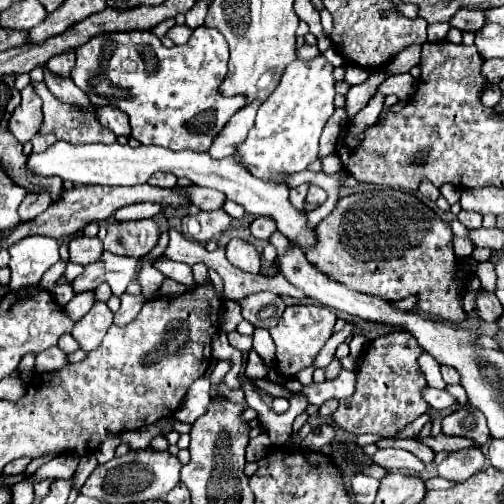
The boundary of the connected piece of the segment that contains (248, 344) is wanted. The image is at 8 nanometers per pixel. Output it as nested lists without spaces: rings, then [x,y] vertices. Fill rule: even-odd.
[[[237,331],[228,333],[229,343],[240,350],[242,353],[247,353],[252,348],[252,336],[242,335]]]

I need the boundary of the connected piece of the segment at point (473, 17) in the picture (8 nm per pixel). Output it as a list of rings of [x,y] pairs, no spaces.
[[[458,10],[452,18],[450,24],[460,30],[470,30],[478,32],[484,26],[484,12],[482,10]]]

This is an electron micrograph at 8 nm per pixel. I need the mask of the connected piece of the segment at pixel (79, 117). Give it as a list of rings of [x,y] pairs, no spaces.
[[[42,82],[36,84],[36,92],[44,100],[44,122],[40,126],[40,134],[54,132],[58,140],[70,144],[114,144],[116,136],[104,128],[96,118],[96,106],[78,108],[74,104],[60,102]]]

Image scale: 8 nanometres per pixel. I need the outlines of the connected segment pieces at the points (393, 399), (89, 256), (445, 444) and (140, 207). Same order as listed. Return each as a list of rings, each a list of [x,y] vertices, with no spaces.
[[[390,332],[368,342],[354,370],[356,390],[350,398],[340,400],[338,410],[332,414],[332,422],[352,434],[376,434],[382,438],[394,438],[398,432],[402,432],[429,408],[422,398],[422,390],[428,388],[428,384],[420,372],[420,354],[422,350],[418,342],[404,332]]]
[[[78,236],[68,244],[68,252],[70,252],[70,262],[74,264],[82,264],[88,266],[92,262],[96,262],[102,254],[102,242],[98,238],[86,238],[86,236]]]
[[[416,434],[414,438],[418,438],[422,444],[430,446],[434,452],[454,452],[454,450],[476,446],[474,442],[468,442],[468,438],[456,438],[456,436],[446,436],[446,434],[424,436],[424,438],[420,434]]]
[[[142,202],[142,204],[132,204],[132,206],[124,206],[124,208],[116,210],[114,218],[118,222],[124,222],[124,220],[144,220],[144,218],[154,218],[154,216],[158,216],[162,212],[164,212],[164,206],[152,204],[152,202]]]

